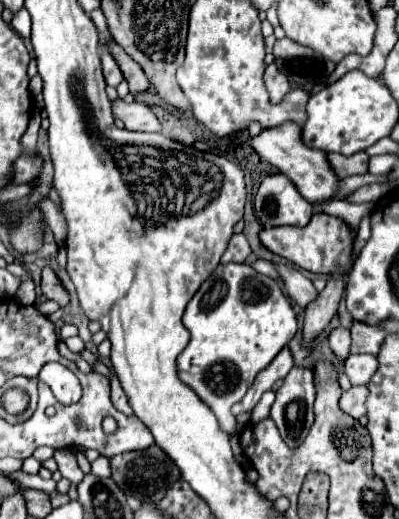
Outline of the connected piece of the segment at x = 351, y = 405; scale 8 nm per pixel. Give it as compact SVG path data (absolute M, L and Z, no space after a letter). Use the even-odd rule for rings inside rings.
M352 386L348 392L342 394L340 408L344 408L344 412L348 412L350 416L354 416L358 420L360 416L366 414L366 398L368 398L368 394L370 394L368 386Z

